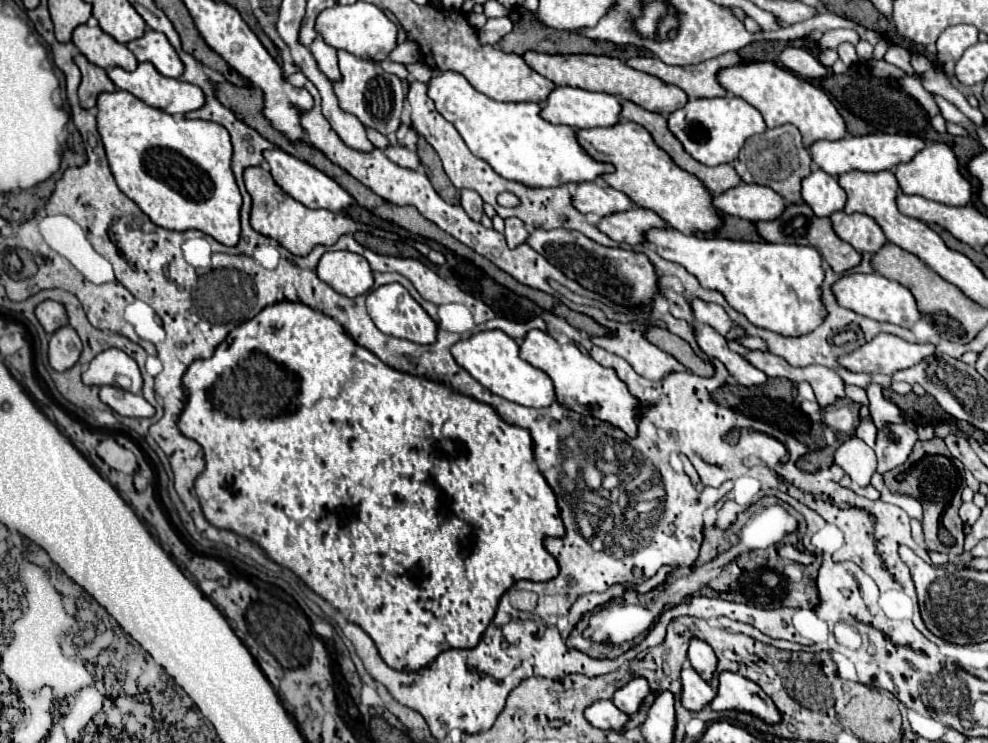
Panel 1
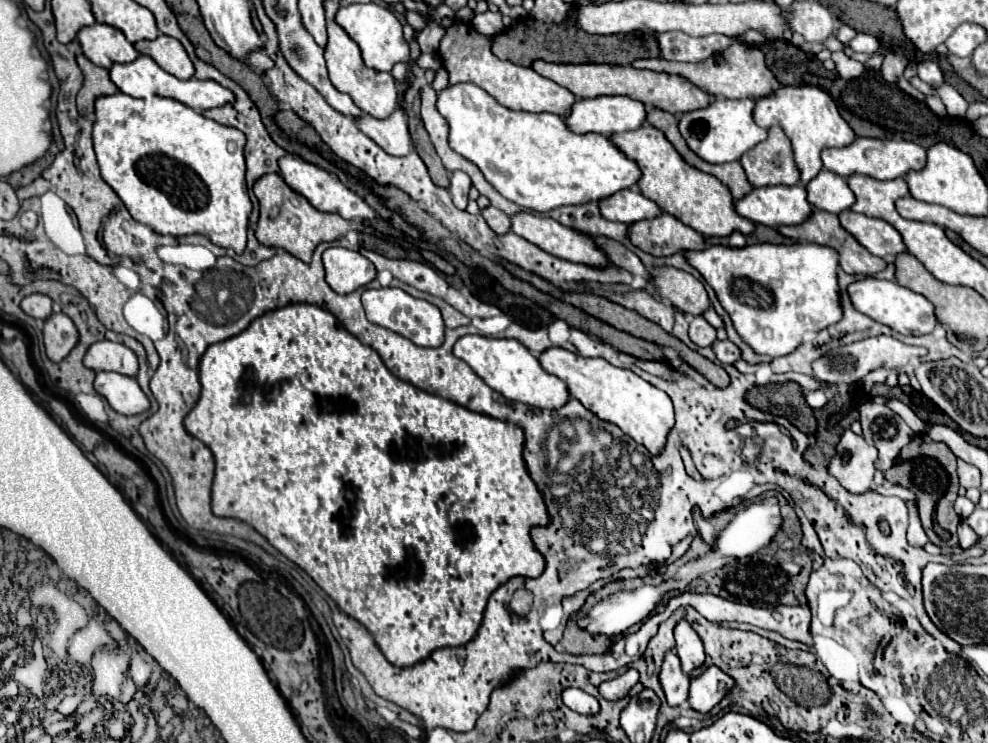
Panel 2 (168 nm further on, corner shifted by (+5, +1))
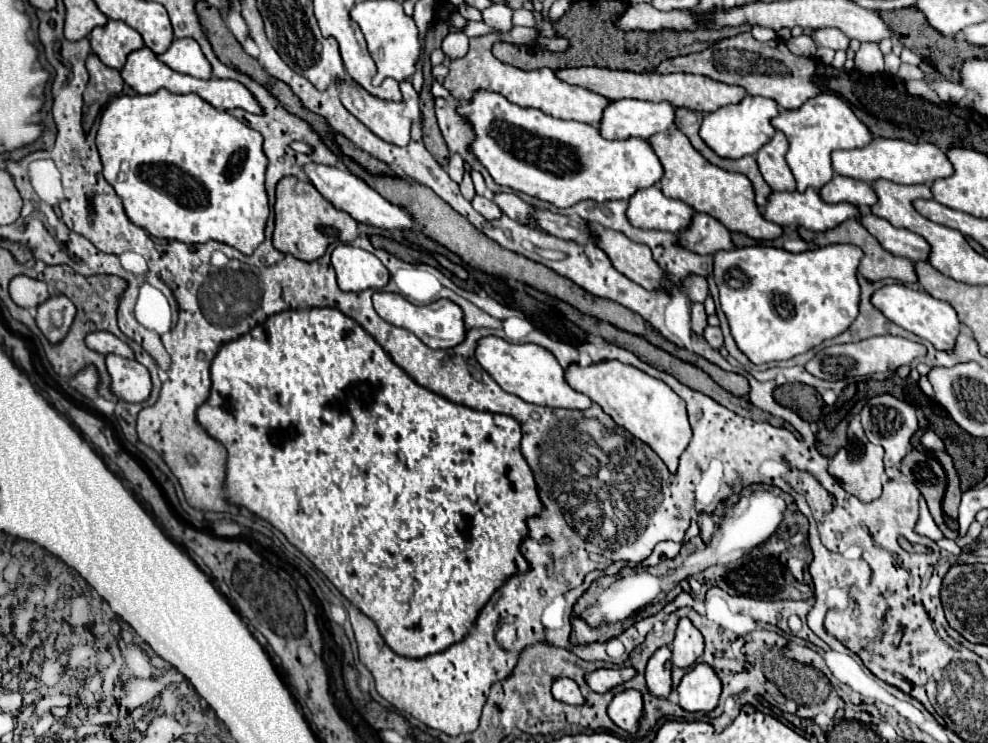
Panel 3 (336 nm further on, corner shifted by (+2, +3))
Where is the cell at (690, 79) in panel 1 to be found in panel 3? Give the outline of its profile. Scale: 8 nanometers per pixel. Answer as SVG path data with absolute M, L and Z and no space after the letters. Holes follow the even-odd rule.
M739 33L731 39L721 39L719 43L691 55L679 55L673 59L665 59L655 67L657 73L697 73L705 75L709 79L727 83L727 85L739 85L749 95L761 95L775 99L781 109L797 109L803 101L809 97L819 95L819 87L811 81L815 73L815 63L809 57L797 57L781 39L771 41L757 41L751 37L751 33Z

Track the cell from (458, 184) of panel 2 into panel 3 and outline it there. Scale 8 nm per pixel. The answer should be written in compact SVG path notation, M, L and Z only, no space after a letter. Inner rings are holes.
M457 153L449 157L449 165L447 165L445 169L447 169L447 175L449 175L455 183L461 183L463 173L465 173L465 167L463 167L463 159L461 159Z

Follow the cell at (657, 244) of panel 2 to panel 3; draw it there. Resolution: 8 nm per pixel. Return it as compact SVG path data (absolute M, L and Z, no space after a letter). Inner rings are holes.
M693 213L689 227L677 233L677 245L699 255L733 249L727 227L705 213Z

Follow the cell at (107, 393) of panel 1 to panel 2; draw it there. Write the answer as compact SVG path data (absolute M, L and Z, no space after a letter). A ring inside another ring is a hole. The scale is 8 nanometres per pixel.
M100 371L96 375L94 389L110 403L114 411L122 415L136 415L150 409L150 401L140 389L136 377L116 371Z

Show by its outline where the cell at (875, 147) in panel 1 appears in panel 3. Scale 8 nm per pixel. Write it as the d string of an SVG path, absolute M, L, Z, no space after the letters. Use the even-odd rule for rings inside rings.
M875 137L867 147L861 149L833 151L831 161L835 173L867 183L875 179L887 179L893 183L915 185L915 183L931 183L939 177L949 177L953 173L949 159L933 143L909 143L901 139L881 139L881 137Z

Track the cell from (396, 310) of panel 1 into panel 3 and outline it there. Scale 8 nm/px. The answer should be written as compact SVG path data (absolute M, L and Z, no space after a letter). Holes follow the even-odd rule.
M377 291L377 293L373 293L373 307L375 307L377 315L383 321L387 321L387 323L391 323L395 327L411 331L417 339L421 339L431 349L449 349L449 347L455 347L465 337L463 313L449 299L439 299L439 301L429 303L429 305L413 305L403 295L399 295L399 293Z

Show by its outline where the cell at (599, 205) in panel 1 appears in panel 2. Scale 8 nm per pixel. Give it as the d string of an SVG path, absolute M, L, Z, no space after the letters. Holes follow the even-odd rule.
M636 185L632 189L614 193L612 197L608 197L608 201L600 201L600 211L608 221L618 221L624 225L662 215L662 209L654 201L646 199Z

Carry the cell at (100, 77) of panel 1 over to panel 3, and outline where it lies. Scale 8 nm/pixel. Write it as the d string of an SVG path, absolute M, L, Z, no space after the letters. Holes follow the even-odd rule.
M95 53L87 57L87 71L89 71L89 83L83 93L83 127L89 129L99 115L99 111L105 107L109 97L113 93L123 91L123 79L117 69L107 67L99 61Z

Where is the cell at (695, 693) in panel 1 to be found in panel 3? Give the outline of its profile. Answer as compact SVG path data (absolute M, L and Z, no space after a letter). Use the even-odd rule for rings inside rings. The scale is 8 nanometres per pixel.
M661 647L655 651L655 655L647 663L647 687L649 693L655 697L669 697L673 691L673 681L671 681L671 649Z

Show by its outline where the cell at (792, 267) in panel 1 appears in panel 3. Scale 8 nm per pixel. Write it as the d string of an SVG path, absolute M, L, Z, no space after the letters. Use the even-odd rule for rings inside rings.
M753 245L713 255L713 277L719 287L721 309L727 315L731 335L737 347L757 365L769 361L783 361L801 355L825 339L843 333L859 313L859 285L857 265L863 251L855 245L827 245L803 253L789 253L785 249Z

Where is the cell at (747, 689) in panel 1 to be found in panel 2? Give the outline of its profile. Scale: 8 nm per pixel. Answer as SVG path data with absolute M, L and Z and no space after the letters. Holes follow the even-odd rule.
M706 667L698 677L690 681L688 689L688 703L694 711L708 713L714 705L720 703L720 699L732 689L734 681L718 667Z

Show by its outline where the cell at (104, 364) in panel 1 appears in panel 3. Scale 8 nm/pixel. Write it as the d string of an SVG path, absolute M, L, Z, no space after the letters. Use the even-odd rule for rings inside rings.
M107 331L89 333L89 335L85 337L85 343L87 343L87 347L89 347L91 351L97 351L97 353L101 353L101 355L113 353L113 355L119 355L119 357L125 357L125 359L133 359L133 357L135 357L133 349L131 349L125 341L117 339L115 335L111 335L111 333L107 333Z

